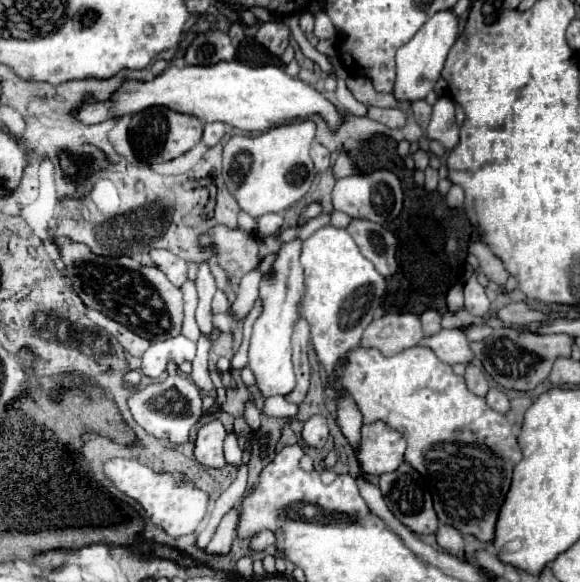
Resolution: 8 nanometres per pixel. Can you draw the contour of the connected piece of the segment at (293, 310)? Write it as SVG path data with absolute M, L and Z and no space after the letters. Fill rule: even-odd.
M295 238L291 242L285 242L277 258L265 278L261 278L259 284L259 300L261 300L261 316L253 324L253 336L249 346L249 368L253 370L257 378L257 388L261 394L273 396L273 394L289 394L295 386L295 374L291 366L291 334L299 320L299 306L303 302L305 294L305 278L303 278L303 266L299 262L301 254L301 240Z

